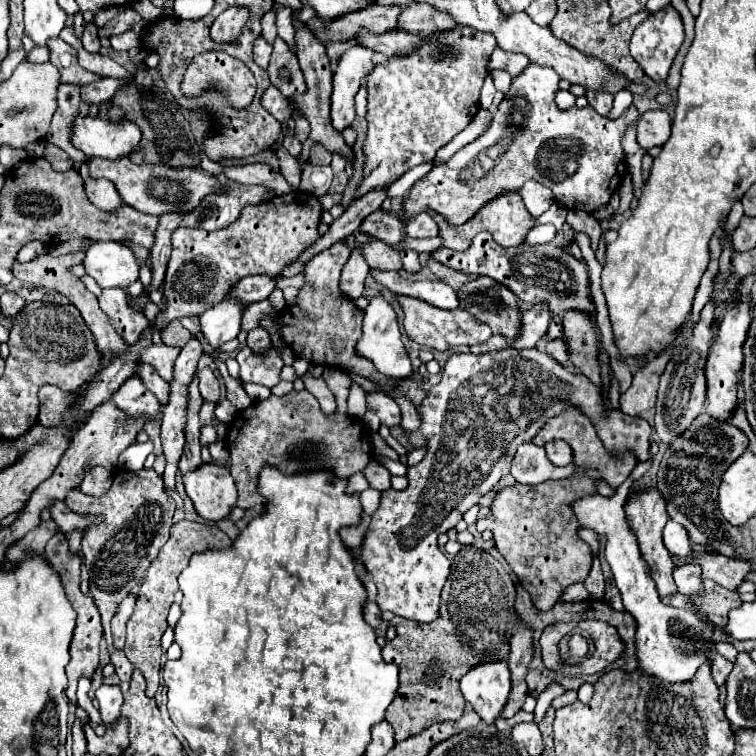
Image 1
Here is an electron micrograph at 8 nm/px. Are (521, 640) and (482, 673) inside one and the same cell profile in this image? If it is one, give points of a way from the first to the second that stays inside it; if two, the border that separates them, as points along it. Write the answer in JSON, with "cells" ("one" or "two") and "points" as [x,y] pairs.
{"cells":"two","points":[[466,703],[460,689],[461,678],[477,664],[507,658],[512,676],[512,690],[502,717]]}

